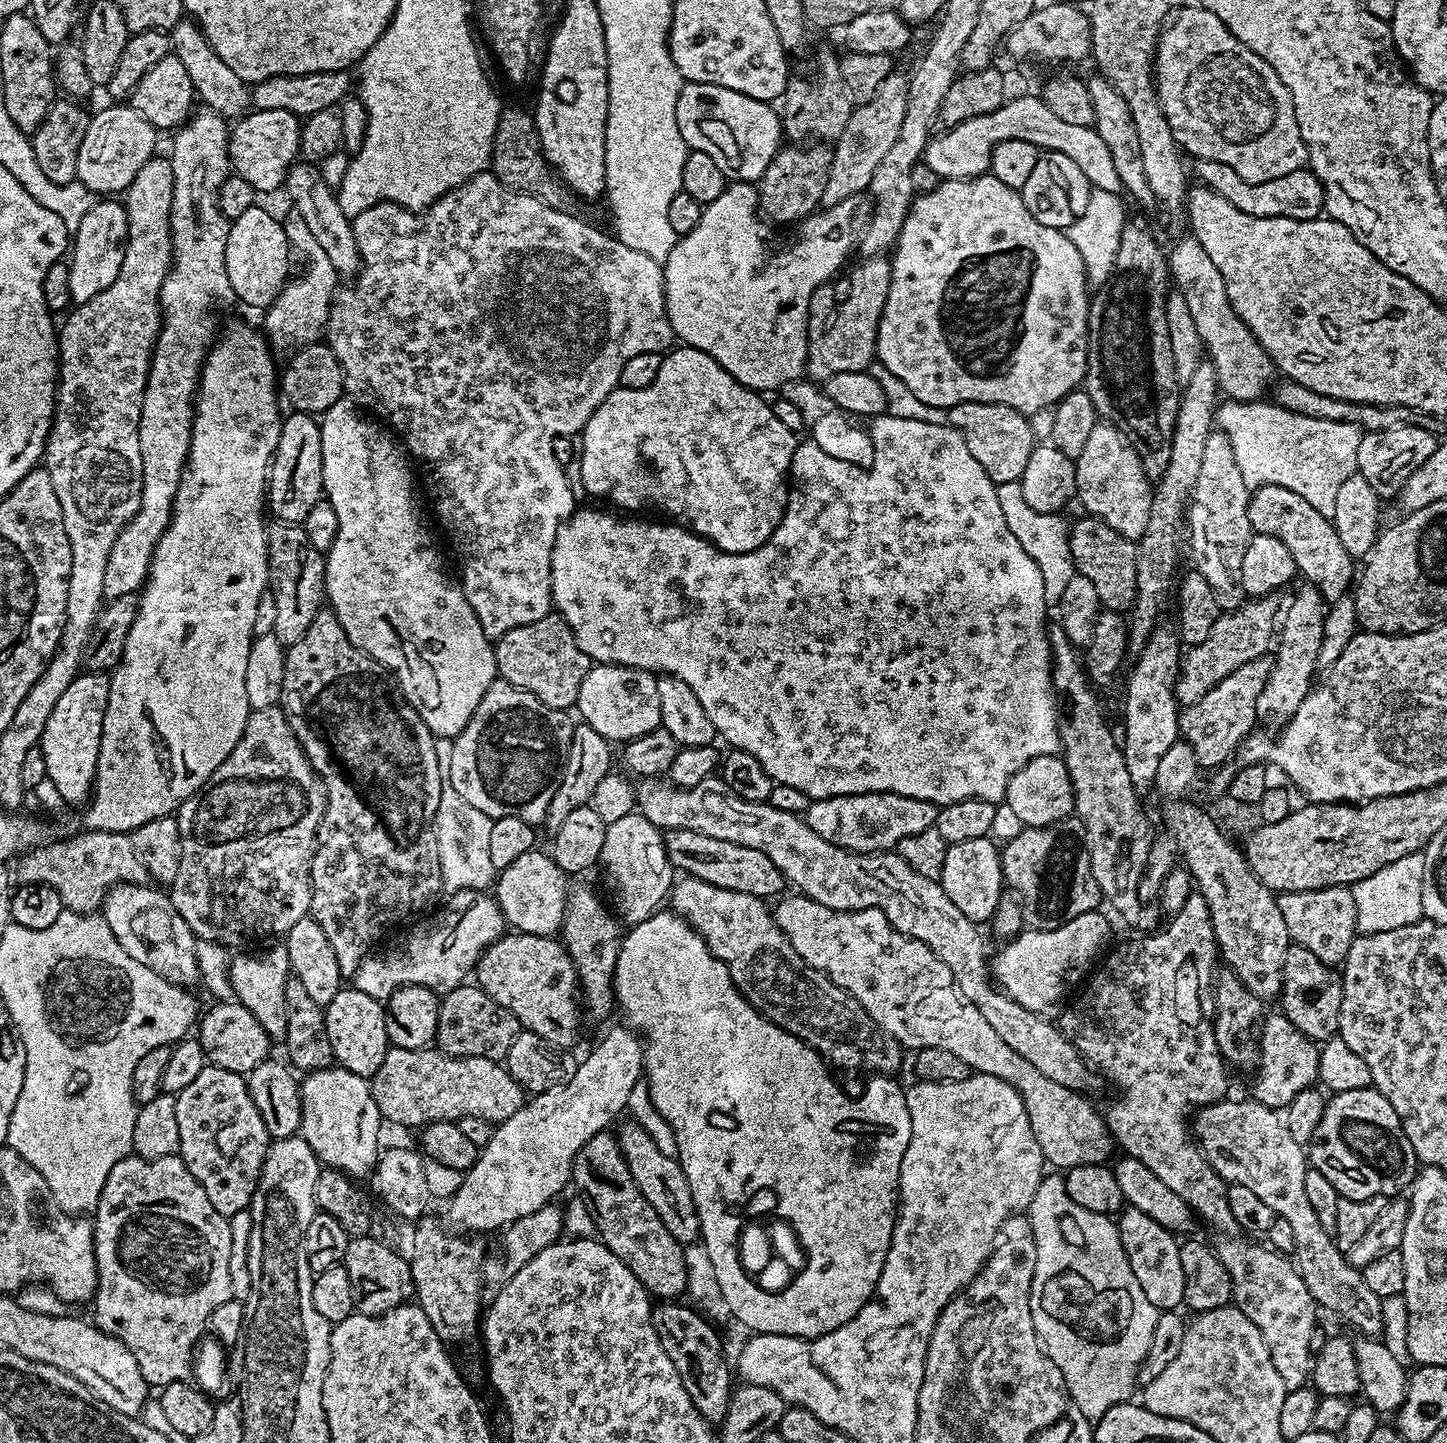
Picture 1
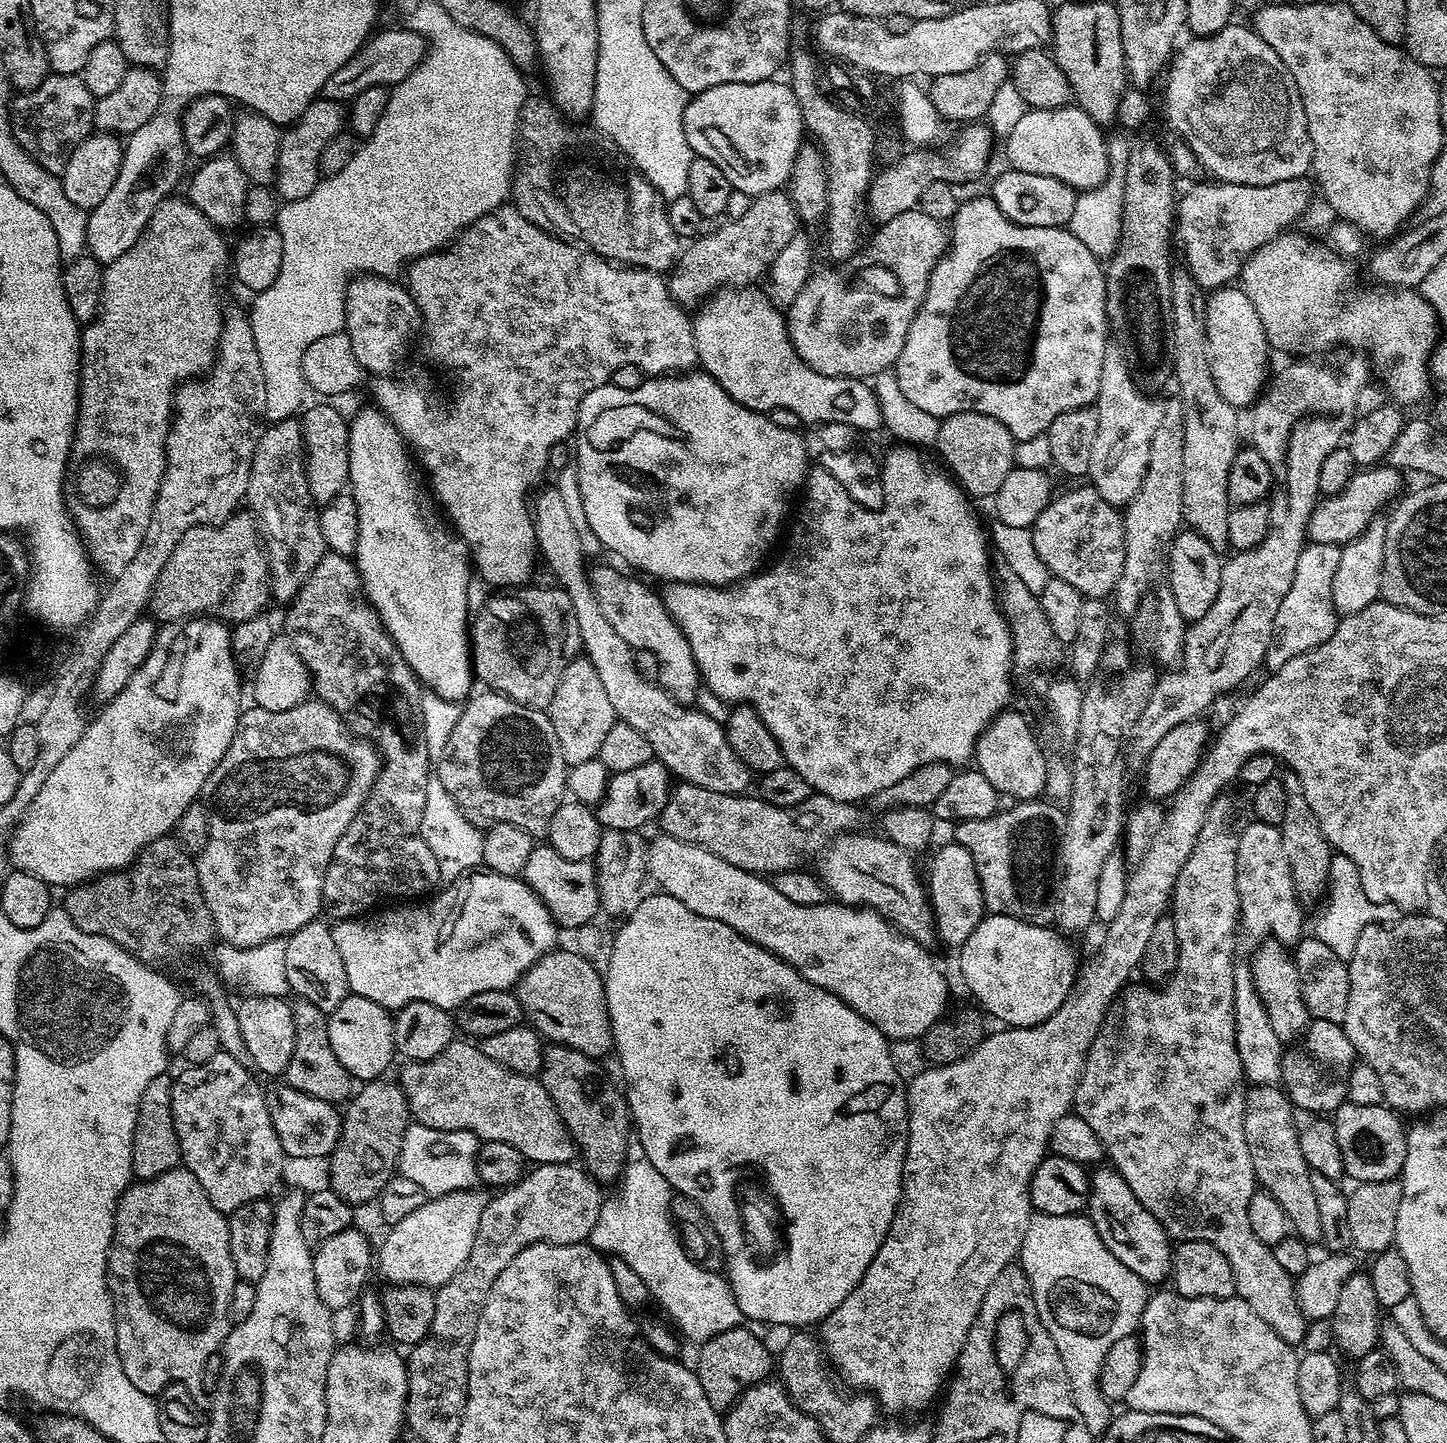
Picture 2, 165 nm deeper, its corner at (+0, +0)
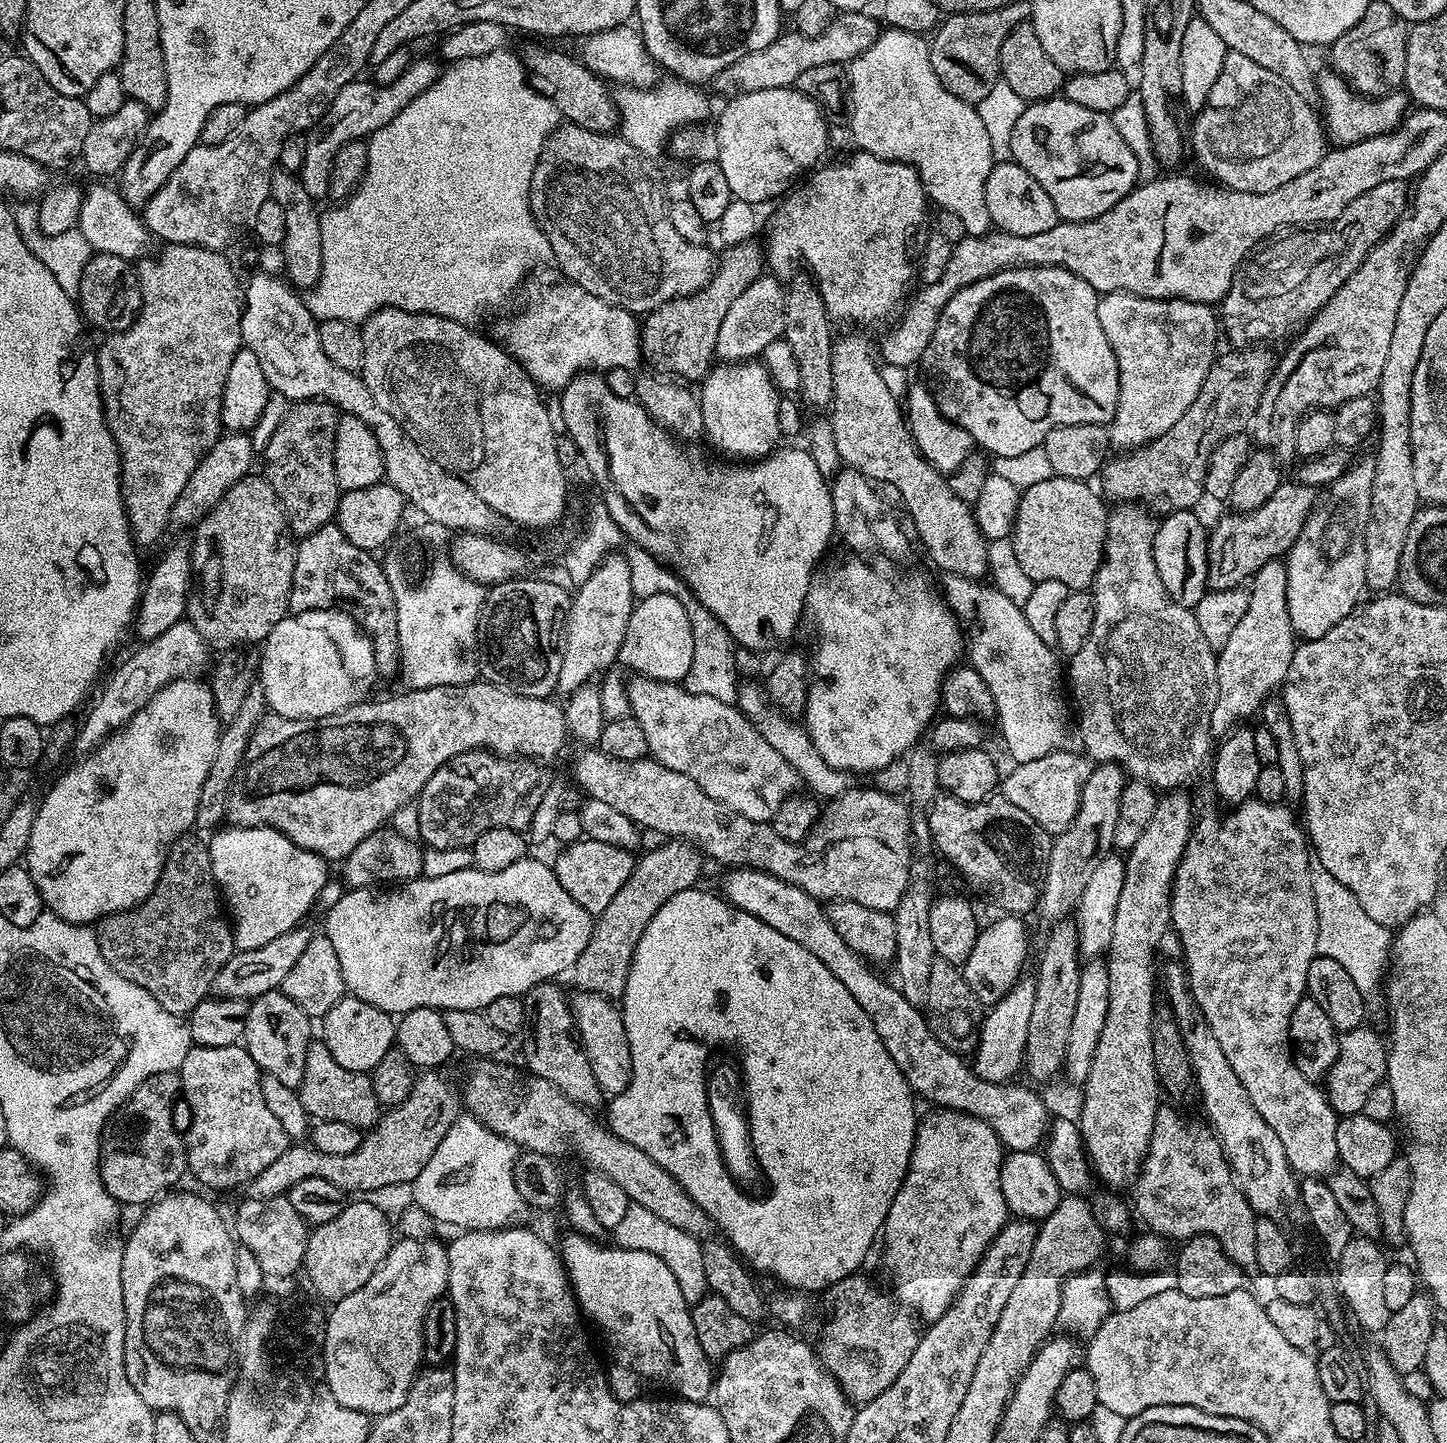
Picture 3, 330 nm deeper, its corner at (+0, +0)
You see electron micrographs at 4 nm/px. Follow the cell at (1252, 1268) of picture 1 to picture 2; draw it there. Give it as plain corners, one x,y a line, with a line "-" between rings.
1224,794
1217,796
1215,802
1213,802
1210,806
1206,822
1198,834
1198,842
1194,842
1194,850
1190,850
1190,858
1186,858
1186,866
1182,866
1182,870
1176,875
1176,885
1172,891
1172,898
1170,901
1170,915
1176,922
1176,933
1178,934
1178,966
1174,971
1172,971
1171,976
1168,977
1163,987
1149,986
1147,983
1139,982
1140,984
1133,983
1131,987
1123,993
1122,1001
1124,1000
1124,1013
1120,1016
1121,1036
1119,1036
1116,1032
1106,1033
1107,1031
1105,1031
1103,1034
1097,1035
1096,1039
1092,1041
1092,1045
1084,1058
1084,1073
1082,1074
1082,1078
1076,1087
1074,1112
1075,1115
1082,1118
1082,1122
1086,1122
1086,1126
1090,1126
1090,1130
1094,1130
1094,1134
1102,1142
1102,1146
1104,1147
1111,1167
1115,1168
1122,1178
1126,1178
1126,1186
1130,1186
1130,1190
1134,1190
1134,1198
1138,1198
1138,1202
1142,1202
1142,1206
1146,1206
1146,1210
1150,1210
1150,1214
1154,1214
1154,1218
1158,1218
1160,1225
1168,1231
1169,1237
1175,1238
1177,1241
1205,1240
1206,1242
1210,1242
1210,1246
1218,1246
1218,1250
1222,1250
1222,1255
1225,1256
1226,1262
1230,1262
1230,1266
1234,1270
1236,1295
1239,1296
1240,1299
1246,1301
1246,1303
1250,1306
1250,1310
1254,1310
1254,1314
1258,1314
1258,1318
1262,1318
1262,1322
1266,1322
1266,1326
1270,1326
1270,1330
1274,1330
1278,1334
1278,1338
1282,1338
1287,1342
1287,1344
1300,1346
1303,1342
1304,1335
1307,1332
1309,1321
1305,1320
1302,1310
1296,1301
1296,1285
1294,1283
1294,1278
1290,1274
1286,1274
1286,1270
1282,1270
1280,1263
1274,1259
1271,1247
1263,1244
1262,1242
1258,1242
1258,1237
1254,1235
1254,1230
1250,1230
1250,1214
1248,1213
1248,1207
1250,1206
1250,1198
1258,1190
1258,1185
1256,1183
1256,1175
1254,1174
1254,1162
1250,1162
1250,1150
1246,1146
1246,1134
1244,1133
1244,1093
1246,1091
1246,1077
1244,1075
1242,1062
1238,1058
1238,1050
1236,1049
1236,1023
1234,1022
1234,974
1236,973
1236,966
1238,963
1238,957
1236,957
1236,936
1238,937
1238,923
1240,920
1240,899
1238,898
1238,886
1236,885
1236,851
1238,850
1238,836
1235,831
1232,833
1232,804
1226,797
1227,795

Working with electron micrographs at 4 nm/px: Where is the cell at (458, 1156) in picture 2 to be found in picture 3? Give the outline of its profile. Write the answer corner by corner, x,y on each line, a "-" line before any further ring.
461,1114
446,1130
442,1142
438,1142
438,1150
430,1154
430,1162
422,1166
422,1174
412,1181
410,1191
411,1199
426,1214
436,1219
437,1225
449,1224
452,1230
466,1232
490,1232
493,1228
507,1228
520,1211
525,1211
526,1205
522,1194
518,1194
518,1186
514,1186
514,1166
518,1149
506,1138
502,1138
494,1130
490,1130
481,1120
471,1114

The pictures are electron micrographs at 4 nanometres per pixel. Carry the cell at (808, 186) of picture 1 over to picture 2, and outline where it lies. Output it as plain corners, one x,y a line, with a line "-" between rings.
777,190
755,197
742,218
724,222
717,232
707,232
695,237
681,251
667,277
670,294
685,310
695,309
705,298
729,286
742,288
756,282
759,276
761,279
779,252
786,250
786,242
798,234
798,221
787,191

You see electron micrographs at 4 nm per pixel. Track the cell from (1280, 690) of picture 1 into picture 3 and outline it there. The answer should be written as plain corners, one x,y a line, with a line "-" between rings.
1357,459
1348,472
1342,474
1342,478
1327,485
1326,491
1317,499
1316,507
1306,518
1306,522
1302,526
1302,534
1298,534
1294,546
1286,554
1288,565
1286,606
1290,614
1292,630
1297,637
1304,640
1322,638
1322,634
1326,634
1326,630
1338,626
1338,622
1342,622
1342,618
1346,618
1346,614
1353,612
1361,603
1362,597
1360,595
1366,592
1366,542
1364,535
1370,516
1375,473
1375,459

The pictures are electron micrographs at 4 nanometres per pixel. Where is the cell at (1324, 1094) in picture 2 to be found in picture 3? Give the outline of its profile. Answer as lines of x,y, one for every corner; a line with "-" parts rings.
1361,1026
1340,1036
1340,1049
1334,1066
1330,1066
1322,1087
1327,1095
1328,1104
1335,1110
1337,1117
1361,1115
1366,1106
1366,1098
1374,1086
1385,1083
1388,1074
1388,1048
1386,1040
1369,1026

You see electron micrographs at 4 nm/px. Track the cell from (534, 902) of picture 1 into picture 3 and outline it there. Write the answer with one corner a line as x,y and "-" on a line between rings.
581,838
575,843
561,847
556,856
554,871
558,882
562,882
562,890
582,906
582,910
595,918
610,906
610,898
622,890
622,882
630,878
630,874
636,868
636,860
633,853
626,848
610,846
606,842
598,842

